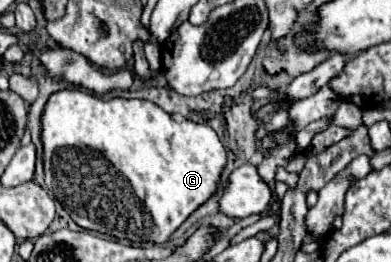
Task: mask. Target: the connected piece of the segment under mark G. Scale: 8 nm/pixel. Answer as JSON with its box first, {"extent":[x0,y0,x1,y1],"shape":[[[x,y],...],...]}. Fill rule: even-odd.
{"extent":[42,90,226,244],"shape":[[[58,90],[50,94],[44,112],[42,112],[42,146],[44,146],[44,182],[48,192],[64,206],[64,210],[70,214],[70,218],[80,226],[96,232],[104,232],[110,236],[116,236],[118,240],[130,240],[130,242],[154,242],[164,244],[172,232],[200,206],[204,204],[216,190],[216,184],[220,180],[220,172],[226,166],[226,150],[222,148],[222,142],[218,140],[216,132],[206,126],[192,120],[176,122],[170,118],[168,112],[164,112],[160,106],[156,106],[150,100],[136,100],[136,98],[98,98],[94,94],[88,94],[84,90]]]}

